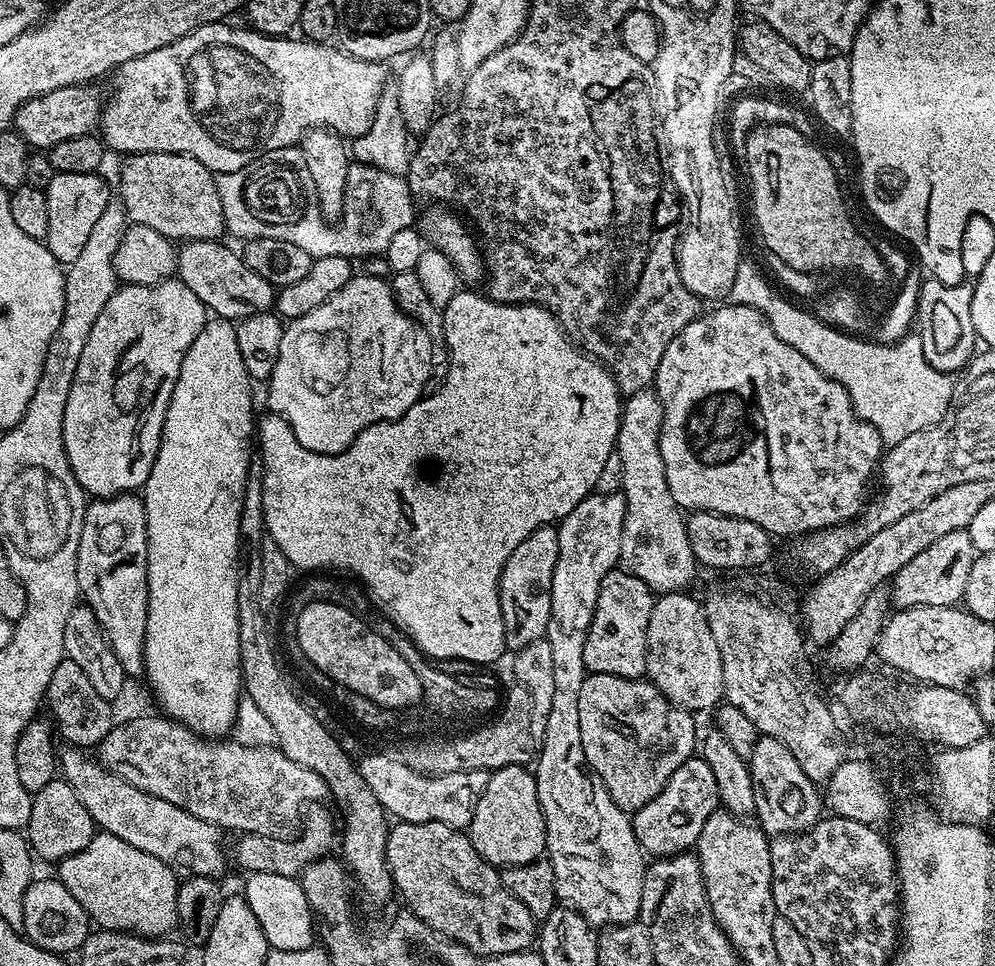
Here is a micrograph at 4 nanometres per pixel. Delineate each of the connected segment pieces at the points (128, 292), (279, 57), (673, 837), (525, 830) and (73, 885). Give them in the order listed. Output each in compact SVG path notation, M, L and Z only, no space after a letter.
M178 278L163 280L157 284L124 284L117 287L115 294L102 306L102 314L98 314L94 327L90 330L90 338L86 338L86 346L82 346L82 358L78 358L78 370L74 370L74 386L70 386L70 398L66 398L66 414L62 422L62 436L64 438L64 449L74 470L76 480L83 486L85 493L92 498L103 498L105 496L116 496L123 492L135 493L143 489L144 483L148 480L150 470L154 466L154 458L158 454L160 435L164 425L164 415L170 402L170 394L174 394L174 386L180 377L182 370L182 358L186 350L198 338L206 319L206 309L194 290L186 286Z
M228 22L203 24L198 26L190 34L178 38L178 42L170 42L170 46L162 46L162 50L150 50L150 54L142 54L130 62L126 62L121 68L115 69L116 85L112 88L112 97L107 97L103 105L100 122L98 125L99 135L105 145L116 152L123 154L135 154L137 152L177 152L198 158L202 166L206 166L212 173L233 172L242 170L242 166L249 164L254 154L273 152L279 148L290 148L299 145L305 134L311 128L329 128L337 136L355 138L366 134L371 123L374 122L375 110L378 107L378 98L382 94L384 84L390 80L390 75L383 63L375 60L360 60L349 52L339 47L331 48L328 42L317 42L303 38L285 38L282 36L265 36L263 32L257 32L251 27L231 28Z
M693 758L678 766L664 789L650 798L646 806L631 813L630 819L640 847L649 857L676 856L695 845L698 834L702 834L702 826L706 826L706 818L719 807L720 795L714 773L703 758Z
M522 764L495 769L488 777L486 790L482 790L482 798L478 798L474 806L474 818L466 831L474 850L478 850L484 861L496 865L497 869L541 859L546 852L546 826L538 802L535 775Z
M103 830L92 837L90 846L78 850L78 854L68 856L59 861L58 879L84 908L89 921L93 925L110 932L135 932L138 936L164 938L171 928L177 927L178 918L178 883L177 869L171 868L162 858L154 858L154 854L146 854L146 850L138 850L138 846L130 846L130 842L122 842L122 838L114 838L114 834Z

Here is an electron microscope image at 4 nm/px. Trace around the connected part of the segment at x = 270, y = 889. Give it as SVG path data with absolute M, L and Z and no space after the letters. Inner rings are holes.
M251 873L247 879L242 895L250 910L254 910L254 918L258 918L269 949L306 950L313 947L318 936L318 924L299 879L266 873Z

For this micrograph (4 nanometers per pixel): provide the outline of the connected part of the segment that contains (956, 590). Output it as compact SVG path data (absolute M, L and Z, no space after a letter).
M954 530L938 538L938 542L930 542L922 554L910 558L902 570L894 577L894 604L897 609L917 608L918 606L959 605L966 594L966 582L970 578L970 566L974 566L978 553L967 530Z

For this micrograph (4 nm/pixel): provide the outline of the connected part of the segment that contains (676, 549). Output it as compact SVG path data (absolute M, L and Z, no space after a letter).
M655 387L643 388L638 394L627 397L622 404L615 450L622 458L621 489L626 502L620 564L642 578L656 594L685 591L698 571L685 513L674 502L670 486L666 486L666 466L662 466L660 449L663 413Z

